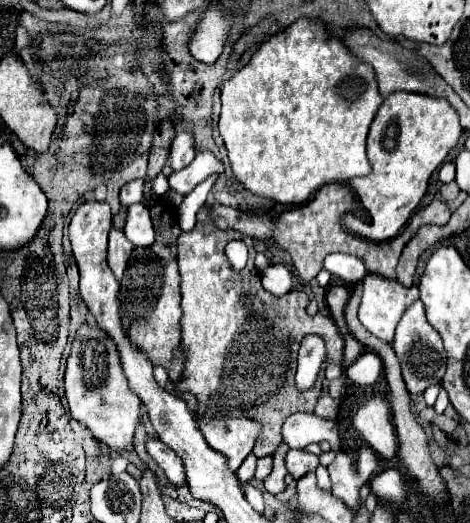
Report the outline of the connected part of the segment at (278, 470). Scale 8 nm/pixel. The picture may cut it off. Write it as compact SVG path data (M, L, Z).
M281 443L279 449L275 451L275 455L273 455L273 471L271 471L271 475L263 481L265 489L267 489L271 495L277 495L277 493L285 491L283 479L285 479L285 475L287 475L287 469L285 469L285 455L287 455L287 451L289 451L289 449L283 447L283 443Z

